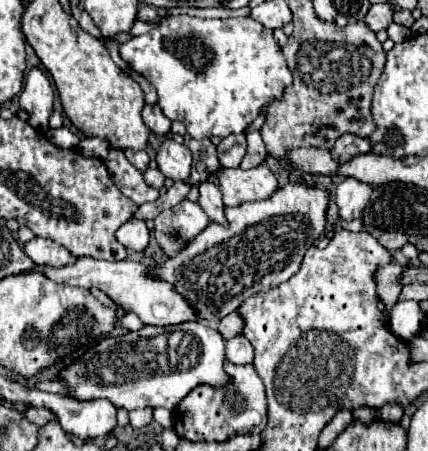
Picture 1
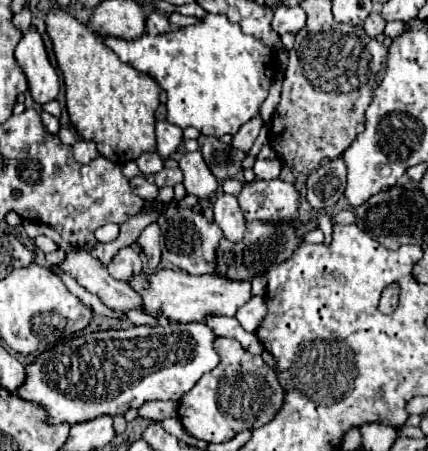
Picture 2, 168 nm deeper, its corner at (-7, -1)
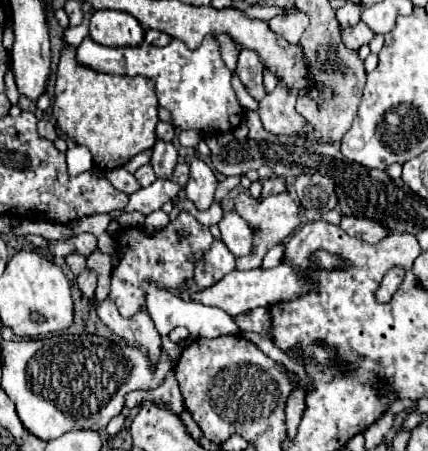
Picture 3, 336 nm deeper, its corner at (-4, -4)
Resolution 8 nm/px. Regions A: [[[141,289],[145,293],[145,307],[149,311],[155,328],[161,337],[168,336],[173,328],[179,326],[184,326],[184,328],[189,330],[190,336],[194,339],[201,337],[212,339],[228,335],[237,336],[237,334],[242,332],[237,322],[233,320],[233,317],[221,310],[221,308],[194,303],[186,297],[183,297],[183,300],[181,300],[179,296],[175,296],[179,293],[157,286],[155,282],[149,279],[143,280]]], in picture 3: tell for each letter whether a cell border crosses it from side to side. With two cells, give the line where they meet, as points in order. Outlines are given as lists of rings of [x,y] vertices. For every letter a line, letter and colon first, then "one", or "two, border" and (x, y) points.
A: one

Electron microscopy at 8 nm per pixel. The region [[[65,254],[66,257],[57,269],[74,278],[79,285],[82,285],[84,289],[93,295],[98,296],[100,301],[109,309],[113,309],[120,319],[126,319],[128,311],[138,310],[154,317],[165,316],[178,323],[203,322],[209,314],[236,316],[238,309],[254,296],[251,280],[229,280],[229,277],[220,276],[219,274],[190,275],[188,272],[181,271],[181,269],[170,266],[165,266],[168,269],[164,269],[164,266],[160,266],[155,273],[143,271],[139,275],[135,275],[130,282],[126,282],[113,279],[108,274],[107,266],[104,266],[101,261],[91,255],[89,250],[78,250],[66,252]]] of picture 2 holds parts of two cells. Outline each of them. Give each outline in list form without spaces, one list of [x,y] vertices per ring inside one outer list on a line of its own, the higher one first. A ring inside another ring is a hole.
[[[89,250],[66,252],[66,257],[57,269],[74,278],[84,289],[98,296],[100,301],[113,309],[120,319],[126,319],[128,311],[143,311],[143,299],[137,291],[130,286],[129,282],[113,279],[108,274],[107,266],[89,253]]]
[[[160,266],[155,273],[147,271],[135,275],[130,286],[143,299],[143,313],[165,316],[178,323],[203,322],[209,314],[236,316],[238,309],[252,296],[251,280],[229,280],[219,274],[190,275],[181,269]]]

